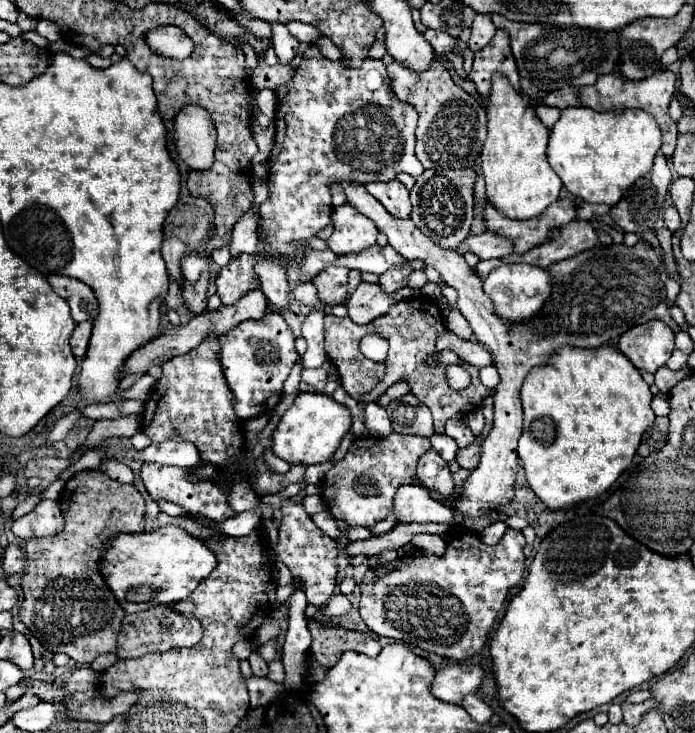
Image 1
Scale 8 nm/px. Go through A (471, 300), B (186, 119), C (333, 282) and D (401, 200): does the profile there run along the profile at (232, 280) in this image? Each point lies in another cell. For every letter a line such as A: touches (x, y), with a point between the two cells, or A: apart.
A: touches (353, 181)
B: apart
C: apart
D: touches (381, 181)

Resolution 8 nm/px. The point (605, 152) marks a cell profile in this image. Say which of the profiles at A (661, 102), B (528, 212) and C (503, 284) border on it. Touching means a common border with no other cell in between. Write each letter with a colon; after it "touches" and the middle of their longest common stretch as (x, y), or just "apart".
A: touches (620, 110)
B: touches (550, 164)
C: apart

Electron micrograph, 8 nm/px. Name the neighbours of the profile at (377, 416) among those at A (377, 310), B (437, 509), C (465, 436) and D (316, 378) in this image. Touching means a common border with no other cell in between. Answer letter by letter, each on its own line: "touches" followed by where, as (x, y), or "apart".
A: apart
B: apart
C: apart
D: apart

